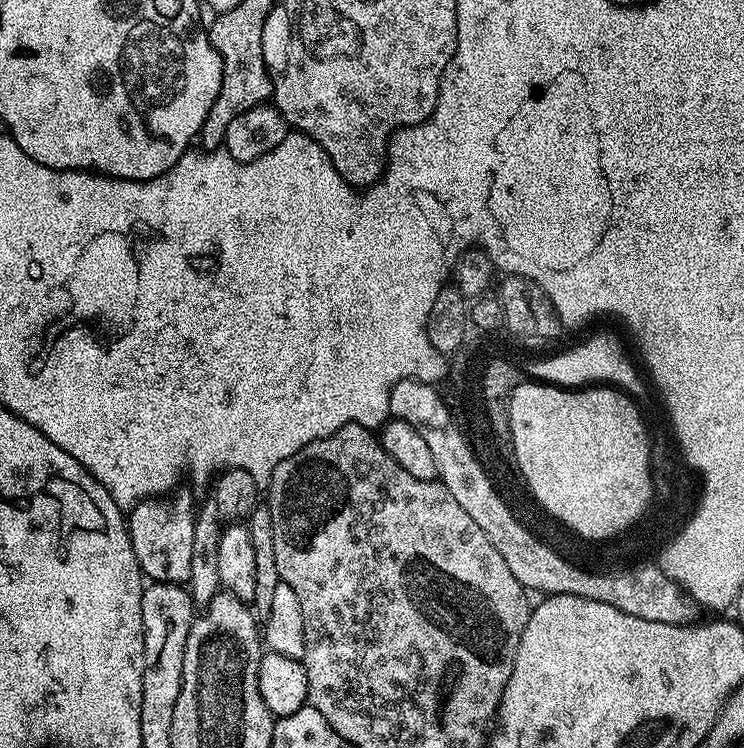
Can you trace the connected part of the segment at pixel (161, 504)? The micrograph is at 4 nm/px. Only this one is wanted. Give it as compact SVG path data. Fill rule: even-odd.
M179 492L171 498L142 500L126 516L128 537L140 563L140 570L149 581L157 584L184 586L190 578L190 562L194 559L194 522L197 509L194 504L192 508L190 493Z

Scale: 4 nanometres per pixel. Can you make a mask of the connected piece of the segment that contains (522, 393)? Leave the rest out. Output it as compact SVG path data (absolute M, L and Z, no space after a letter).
M523 382L512 391L508 398L508 414L510 418L510 434L513 436L514 451L519 453L521 472L528 472L530 486L536 488L536 497L543 498L562 519L568 520L569 526L580 528L587 535L607 534L610 530L621 527L624 523L634 520L638 510L644 507L648 497L648 471L653 467L652 456L648 453L648 432L644 424L636 420L636 408L628 404L629 397L623 391L612 386L584 386L579 390L567 387L556 387L547 382Z

